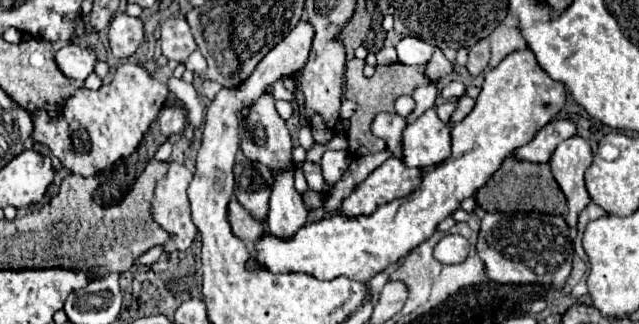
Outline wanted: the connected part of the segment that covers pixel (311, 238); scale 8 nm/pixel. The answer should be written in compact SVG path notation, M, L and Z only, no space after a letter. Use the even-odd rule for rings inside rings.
M529 48L517 50L517 52L509 54L499 66L485 72L485 82L483 82L479 98L475 100L475 108L451 130L451 140L453 140L451 156L437 166L425 168L421 172L423 180L419 182L419 186L415 188L413 194L397 198L397 200L381 206L371 216L349 218L343 214L333 214L333 216L323 218L319 222L305 224L289 240L275 238L271 234L261 236L251 248L253 258L257 260L257 264L267 266L267 270L271 270L273 274L305 272L305 274L311 274L319 280L333 280L337 276L347 276L349 280L355 280L355 282L367 282L377 272L383 272L385 268L393 266L399 258L407 256L411 252L411 248L415 248L423 240L427 240L435 232L437 224L441 220L445 220L447 216L451 216L461 206L461 202L465 198L471 198L493 176L493 172L497 172L501 168L503 160L507 156L511 156L519 146L531 142L535 138L535 134L559 114L563 104L565 104L565 86L557 80L551 80L551 76L547 76L547 72L543 72L543 68L539 68L539 64L535 64L535 56Z

